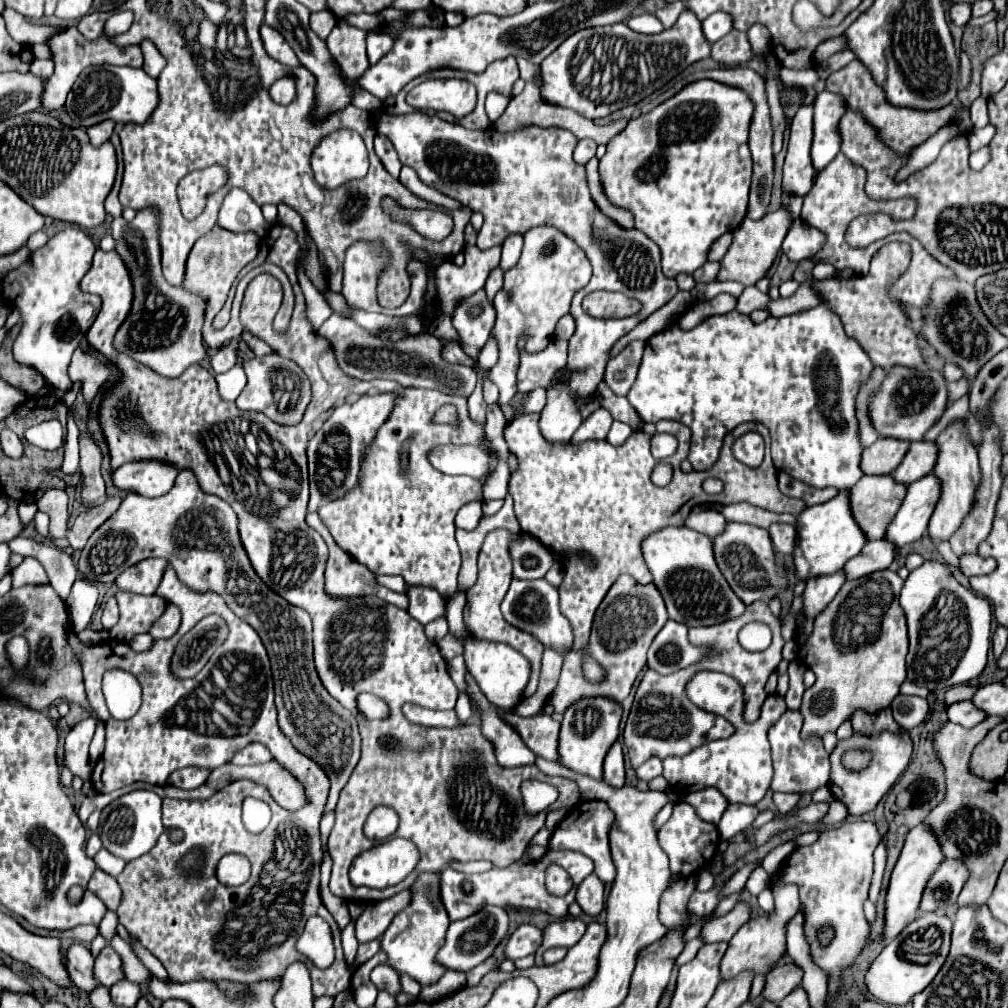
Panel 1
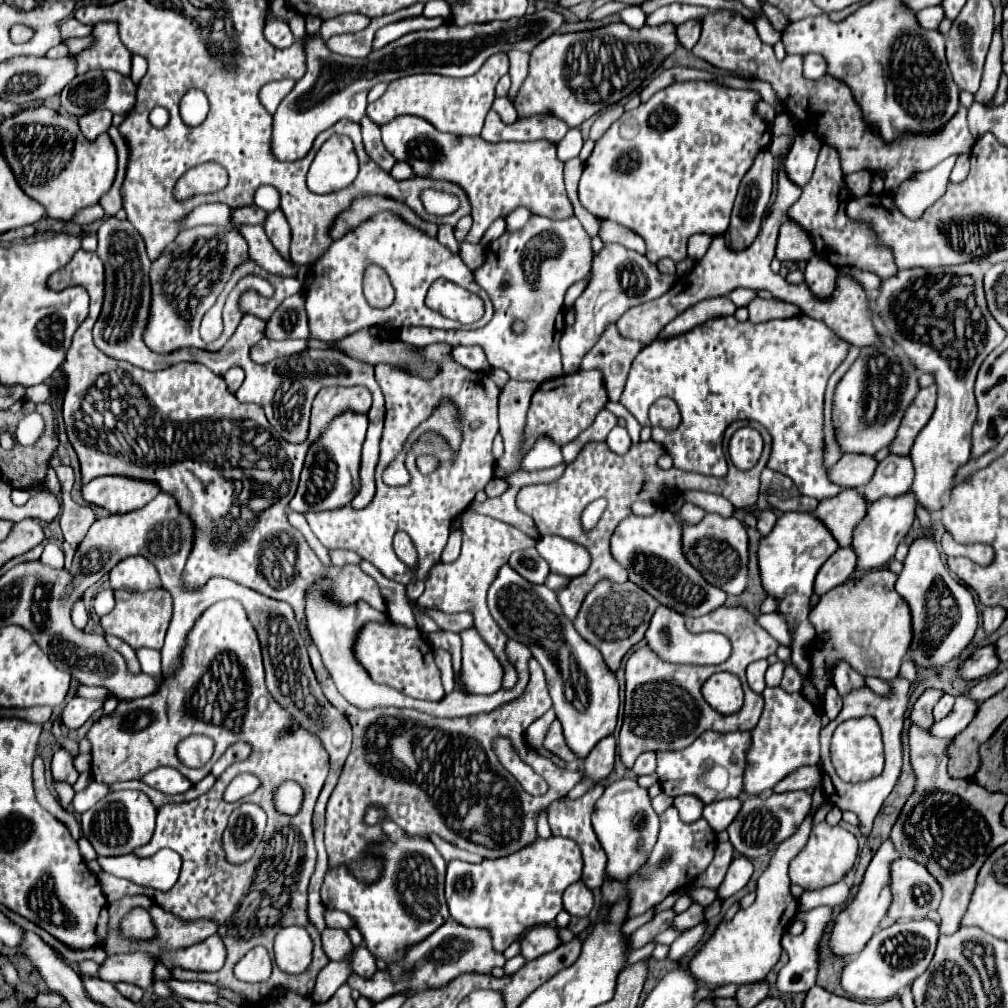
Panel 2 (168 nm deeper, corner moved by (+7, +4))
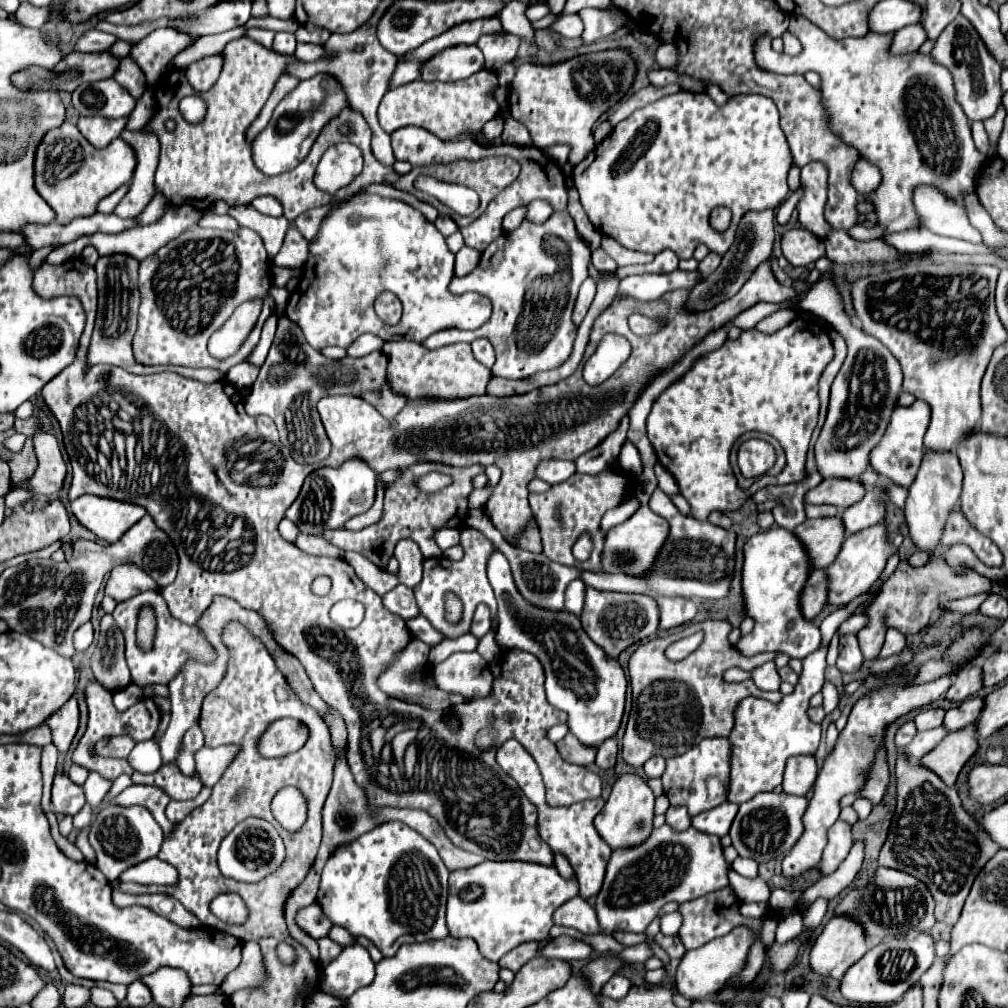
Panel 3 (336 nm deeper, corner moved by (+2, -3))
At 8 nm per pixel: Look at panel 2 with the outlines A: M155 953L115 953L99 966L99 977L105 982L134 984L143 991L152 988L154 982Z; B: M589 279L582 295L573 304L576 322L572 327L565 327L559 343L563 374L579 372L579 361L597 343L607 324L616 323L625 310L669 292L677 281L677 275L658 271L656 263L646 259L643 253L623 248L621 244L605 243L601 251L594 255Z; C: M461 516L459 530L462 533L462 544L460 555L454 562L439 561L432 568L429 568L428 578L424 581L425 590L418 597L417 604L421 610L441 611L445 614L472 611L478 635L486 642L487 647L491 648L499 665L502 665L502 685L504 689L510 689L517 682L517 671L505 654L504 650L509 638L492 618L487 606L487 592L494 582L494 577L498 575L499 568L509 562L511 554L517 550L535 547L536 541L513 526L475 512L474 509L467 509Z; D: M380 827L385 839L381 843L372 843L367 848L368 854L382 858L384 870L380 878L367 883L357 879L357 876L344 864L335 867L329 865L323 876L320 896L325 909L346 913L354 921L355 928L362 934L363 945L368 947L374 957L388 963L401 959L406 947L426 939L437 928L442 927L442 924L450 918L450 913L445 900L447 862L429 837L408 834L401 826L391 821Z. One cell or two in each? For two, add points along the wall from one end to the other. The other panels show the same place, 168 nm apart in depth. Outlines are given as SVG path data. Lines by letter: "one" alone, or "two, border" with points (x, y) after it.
A: one
B: one
C: one
D: one

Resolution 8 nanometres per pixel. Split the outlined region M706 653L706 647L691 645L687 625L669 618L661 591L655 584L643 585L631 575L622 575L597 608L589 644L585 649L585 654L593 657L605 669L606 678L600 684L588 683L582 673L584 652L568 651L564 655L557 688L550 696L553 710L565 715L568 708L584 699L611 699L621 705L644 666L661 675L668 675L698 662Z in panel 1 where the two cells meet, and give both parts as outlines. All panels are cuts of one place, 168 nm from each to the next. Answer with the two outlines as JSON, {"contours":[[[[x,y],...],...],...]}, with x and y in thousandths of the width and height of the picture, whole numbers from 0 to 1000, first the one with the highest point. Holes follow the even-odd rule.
{"contours":[[[[626,570],[612,573],[592,603],[584,639],[580,644],[580,649],[588,652],[600,664],[601,673],[595,679],[583,678],[577,668],[579,647],[563,646],[560,650],[553,683],[546,690],[550,706],[561,709],[563,702],[579,693],[606,693],[616,699],[624,690],[634,667],[641,661],[641,649],[648,634],[664,614],[656,586],[650,579],[638,580]]],[[[664,614],[648,634],[641,649],[641,662],[663,670],[692,657],[700,648],[700,642],[686,640],[682,620]]]]}

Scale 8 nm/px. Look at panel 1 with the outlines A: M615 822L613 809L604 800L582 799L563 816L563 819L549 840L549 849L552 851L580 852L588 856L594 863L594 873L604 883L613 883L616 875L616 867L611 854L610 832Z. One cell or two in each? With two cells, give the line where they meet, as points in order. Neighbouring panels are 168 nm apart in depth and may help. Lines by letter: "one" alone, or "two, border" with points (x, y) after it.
A: one

